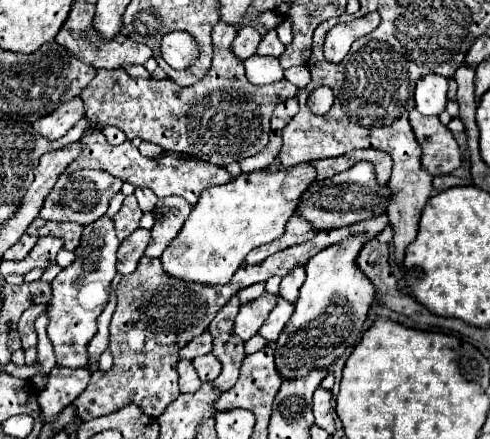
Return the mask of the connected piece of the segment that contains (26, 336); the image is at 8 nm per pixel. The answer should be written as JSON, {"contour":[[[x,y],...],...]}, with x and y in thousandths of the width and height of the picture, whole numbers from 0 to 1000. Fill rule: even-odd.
{"contour":[[[67,695],[63,704],[55,704],[55,708],[43,718],[39,763],[43,763],[43,777],[47,777],[47,795],[59,795],[59,790],[71,790],[71,786],[76,786],[71,727],[76,727],[92,704],[96,704],[96,695]]]}

